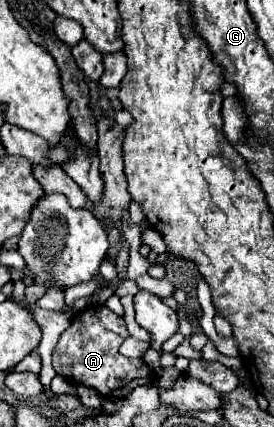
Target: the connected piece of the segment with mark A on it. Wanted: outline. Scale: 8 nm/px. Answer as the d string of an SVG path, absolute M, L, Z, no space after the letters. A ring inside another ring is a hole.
M89 306L75 314L71 326L61 334L53 350L53 368L59 376L71 378L77 384L95 388L103 398L127 398L137 386L157 386L151 378L151 368L143 360L131 360L119 354L119 346L129 336L125 320L111 312L107 306ZM61 356L67 356L71 366L61 366Z

